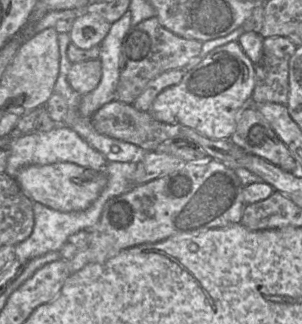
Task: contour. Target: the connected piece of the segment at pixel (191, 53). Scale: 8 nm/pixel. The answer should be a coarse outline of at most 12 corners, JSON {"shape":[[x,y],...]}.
{"shape":[[157,17],[121,42],[115,100],[132,105],[164,72],[182,69],[203,43]]}

